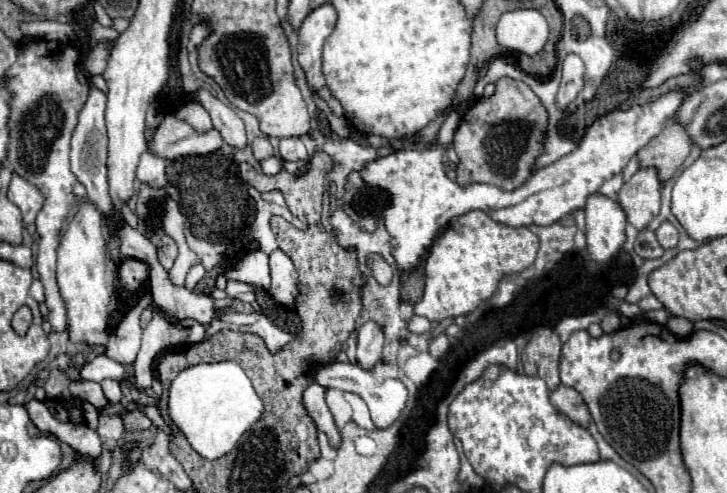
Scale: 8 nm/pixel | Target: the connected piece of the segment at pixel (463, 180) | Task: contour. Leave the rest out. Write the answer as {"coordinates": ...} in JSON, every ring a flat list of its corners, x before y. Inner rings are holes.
{"coordinates":[[500,78,490,98,480,98,462,118,454,134,454,150,460,158,456,178,460,184,486,182,512,190,528,180,534,158,540,154,540,140,546,132,548,114,538,96,512,78]]}

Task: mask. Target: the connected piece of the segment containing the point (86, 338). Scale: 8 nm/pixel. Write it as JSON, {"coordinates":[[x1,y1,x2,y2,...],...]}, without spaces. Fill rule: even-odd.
{"coordinates":[[82,204,76,216,68,222,66,232,62,234,58,246,58,266,56,266,56,282,60,288,60,296,66,304,66,322,70,342,84,342,88,346,98,346,108,342,108,314,116,278,116,258,112,258,108,250,108,238,102,226,100,212,90,204]]}

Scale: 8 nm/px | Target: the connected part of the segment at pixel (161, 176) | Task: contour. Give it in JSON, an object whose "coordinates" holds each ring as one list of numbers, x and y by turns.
{"coordinates":[[148,150,142,154,140,164,136,168,136,176,140,182,152,184,152,186,166,186,166,162,158,156,152,156]]}

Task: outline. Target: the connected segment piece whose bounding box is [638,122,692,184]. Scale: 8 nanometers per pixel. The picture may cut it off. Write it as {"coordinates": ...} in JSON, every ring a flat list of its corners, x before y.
{"coordinates":[[666,124,664,130,652,138,638,152,640,168,654,168,658,172,658,180,664,184,674,176,684,158,692,148,692,140,680,124]]}

